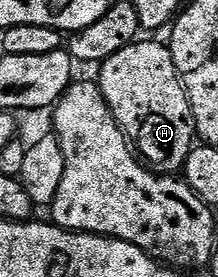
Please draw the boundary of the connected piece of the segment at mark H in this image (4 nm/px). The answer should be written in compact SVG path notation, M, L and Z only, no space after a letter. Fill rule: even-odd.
M143 42L131 43L121 49L121 53L113 53L113 57L106 59L98 68L97 82L103 100L133 144L138 158L152 168L171 173L174 167L175 170L182 168L197 135L191 117L191 103L175 68L170 46L166 42Z

